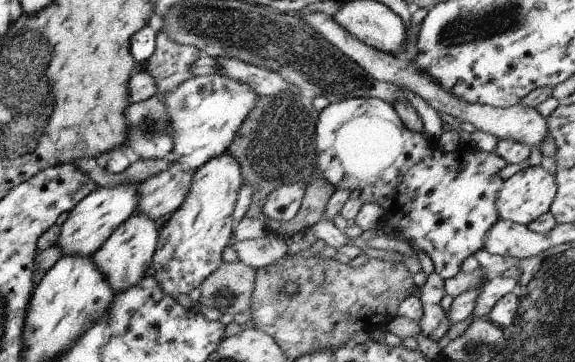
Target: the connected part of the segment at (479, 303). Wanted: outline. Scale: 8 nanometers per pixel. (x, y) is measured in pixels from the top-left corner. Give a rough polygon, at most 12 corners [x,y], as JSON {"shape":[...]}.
{"shape":[[494,276],[484,280],[472,311],[487,318],[496,301],[516,292],[516,279]]}

